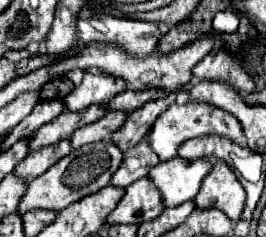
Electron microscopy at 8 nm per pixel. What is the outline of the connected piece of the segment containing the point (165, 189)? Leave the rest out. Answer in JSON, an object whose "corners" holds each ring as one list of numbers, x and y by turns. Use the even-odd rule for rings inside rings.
{"corners":[[173,157,171,161,157,163,149,177,161,191,161,197,167,207,177,207,193,199,201,189,201,179,211,171,209,159,187,161,183,157]]}

